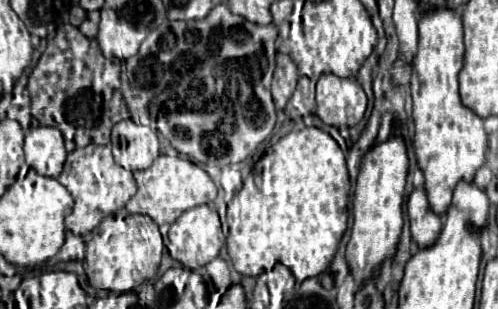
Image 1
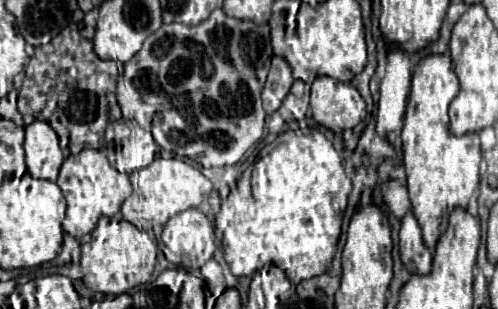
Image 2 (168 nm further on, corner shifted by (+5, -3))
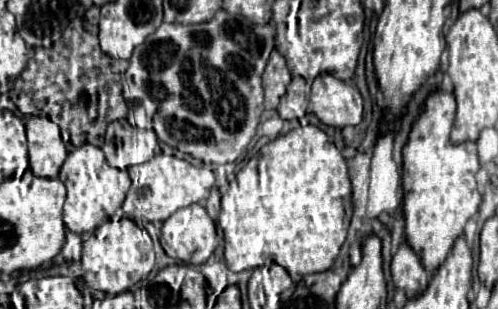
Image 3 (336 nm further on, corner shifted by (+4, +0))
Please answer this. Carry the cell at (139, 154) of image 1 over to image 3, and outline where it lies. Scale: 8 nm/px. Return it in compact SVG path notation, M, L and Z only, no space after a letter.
M118 119L110 125L112 125L110 129L114 131L106 133L106 141L102 145L108 165L118 169L128 169L134 167L132 165L140 165L154 157L154 151L158 149L158 139L154 129L134 127L126 119Z

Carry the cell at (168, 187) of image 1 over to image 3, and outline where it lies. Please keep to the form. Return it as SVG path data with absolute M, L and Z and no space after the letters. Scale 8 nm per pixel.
M158 145L155 155L150 161L146 161L142 165L134 165L134 167L128 169L130 179L132 179L132 187L126 195L126 201L124 201L122 209L134 221L140 221L140 219L164 221L174 211L208 199L210 189L216 181L212 169L196 167L196 165L188 163L186 159L178 159L174 155L164 155L164 153L159 152L160 146Z

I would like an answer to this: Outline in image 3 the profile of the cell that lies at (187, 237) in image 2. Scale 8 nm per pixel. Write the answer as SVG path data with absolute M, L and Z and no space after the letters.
M196 203L178 209L164 221L160 243L170 257L188 265L202 265L218 245L216 225L206 209Z

